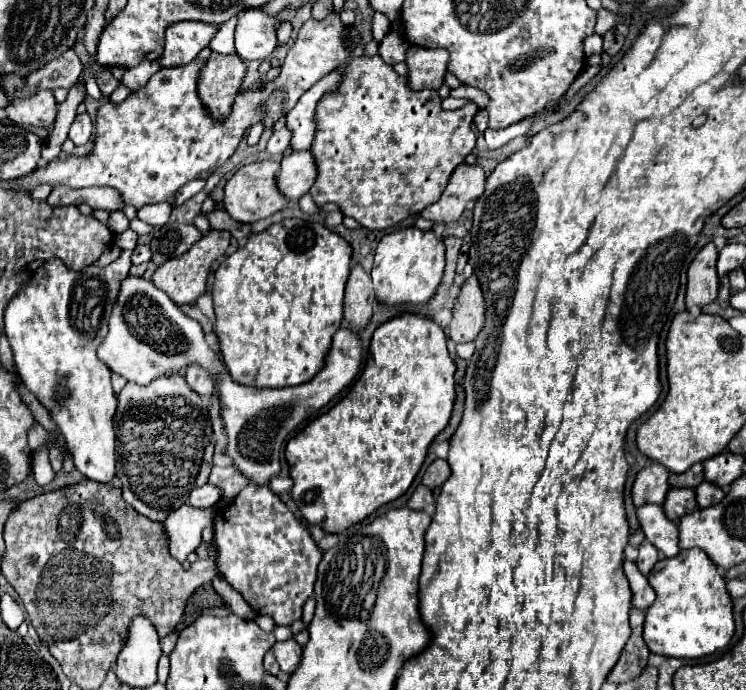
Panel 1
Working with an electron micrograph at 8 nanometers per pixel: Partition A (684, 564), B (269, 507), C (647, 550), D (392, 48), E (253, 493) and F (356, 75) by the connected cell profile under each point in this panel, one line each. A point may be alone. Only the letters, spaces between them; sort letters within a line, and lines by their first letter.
A
B E
C
D
F

